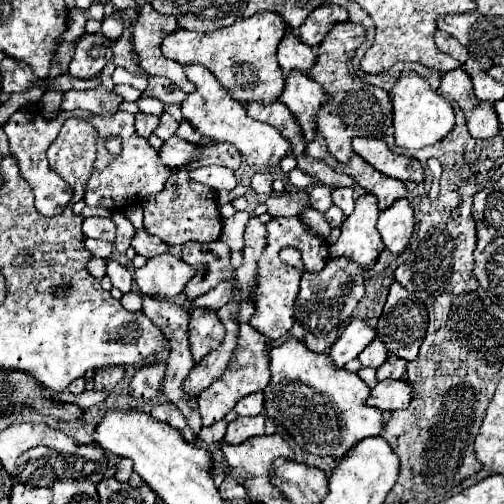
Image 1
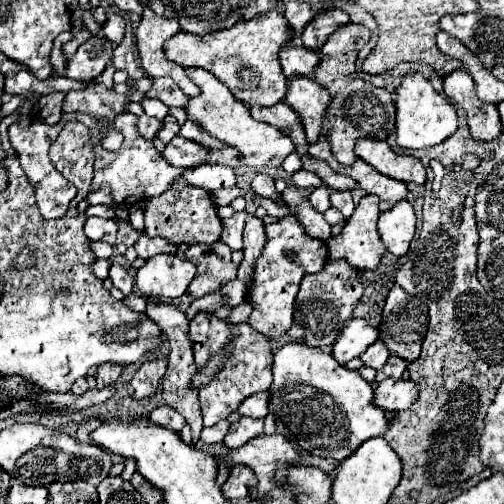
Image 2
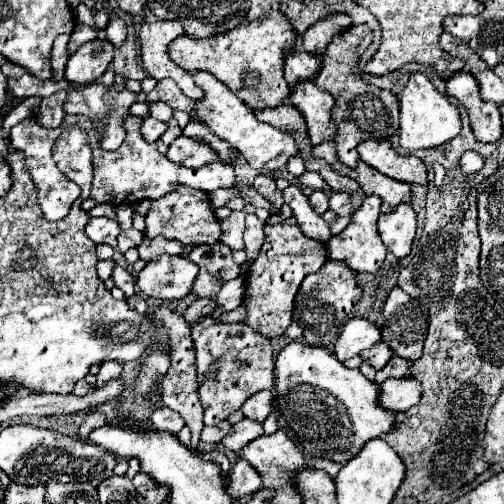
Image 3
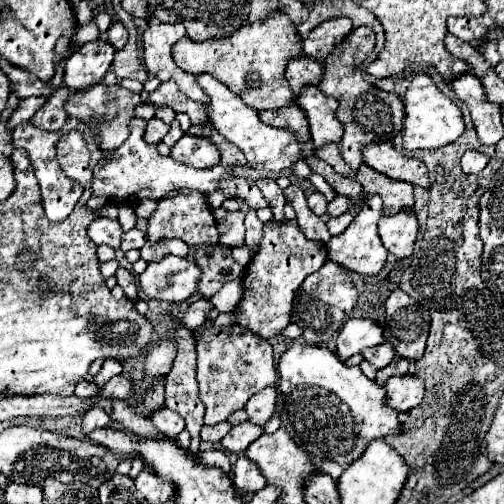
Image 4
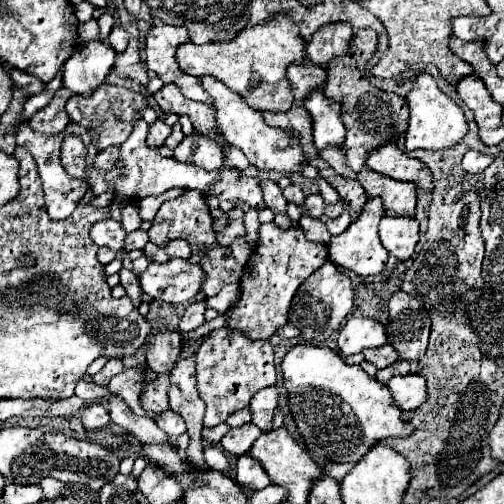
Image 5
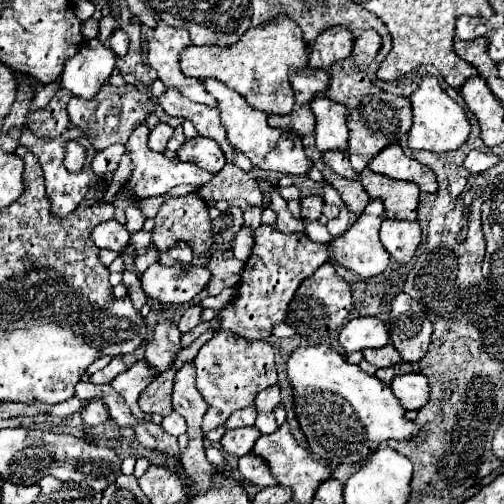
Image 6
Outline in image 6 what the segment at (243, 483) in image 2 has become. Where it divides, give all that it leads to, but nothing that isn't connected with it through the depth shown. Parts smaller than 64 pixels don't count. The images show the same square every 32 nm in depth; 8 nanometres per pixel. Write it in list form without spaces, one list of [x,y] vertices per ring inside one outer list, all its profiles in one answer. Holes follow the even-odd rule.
[[[246,454],[246,456],[238,458],[238,474],[240,474],[242,482],[250,482],[252,486],[258,486],[258,488],[276,484],[276,480],[270,476],[266,462],[254,454]]]

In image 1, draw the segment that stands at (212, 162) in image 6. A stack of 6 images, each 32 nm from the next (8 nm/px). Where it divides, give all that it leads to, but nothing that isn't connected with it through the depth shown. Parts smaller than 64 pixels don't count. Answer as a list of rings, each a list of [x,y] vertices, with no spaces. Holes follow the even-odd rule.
[[[170,136],[162,144],[162,148],[158,150],[158,156],[160,156],[160,162],[164,162],[166,166],[178,168],[178,166],[188,164],[188,160],[196,152],[196,148],[198,148],[196,144],[188,144],[182,138],[178,138],[178,136]]]

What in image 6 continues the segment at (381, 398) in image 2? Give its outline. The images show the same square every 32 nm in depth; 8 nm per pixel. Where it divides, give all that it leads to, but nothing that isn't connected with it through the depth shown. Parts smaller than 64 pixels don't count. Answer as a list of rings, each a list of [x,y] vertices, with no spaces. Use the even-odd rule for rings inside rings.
[[[406,374],[406,376],[396,376],[390,384],[392,392],[396,398],[400,398],[400,404],[404,410],[416,410],[422,408],[428,402],[430,388],[428,380],[422,374]]]

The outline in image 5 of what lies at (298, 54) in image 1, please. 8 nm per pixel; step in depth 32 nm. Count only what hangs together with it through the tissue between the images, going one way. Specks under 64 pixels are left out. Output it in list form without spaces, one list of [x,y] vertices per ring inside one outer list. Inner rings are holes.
[[[304,60],[300,64],[290,64],[286,76],[288,76],[290,86],[294,90],[294,98],[300,104],[300,100],[304,100],[304,96],[310,90],[316,90],[324,84],[326,70],[320,68],[318,64],[308,64],[308,60]]]

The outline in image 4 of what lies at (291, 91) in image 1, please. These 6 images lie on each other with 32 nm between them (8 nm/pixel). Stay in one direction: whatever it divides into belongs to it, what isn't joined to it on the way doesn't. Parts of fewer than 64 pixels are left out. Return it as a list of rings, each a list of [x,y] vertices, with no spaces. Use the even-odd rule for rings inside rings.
[[[308,84],[294,98],[294,104],[298,104],[306,112],[306,118],[308,118],[308,124],[310,124],[312,144],[316,148],[328,144],[328,142],[340,140],[342,126],[334,118],[338,102],[332,96],[326,96],[322,90]]]

